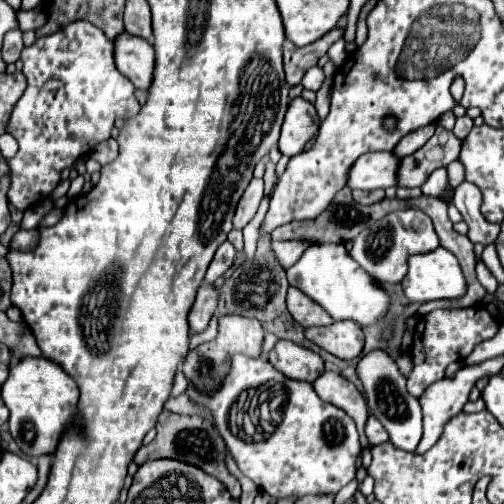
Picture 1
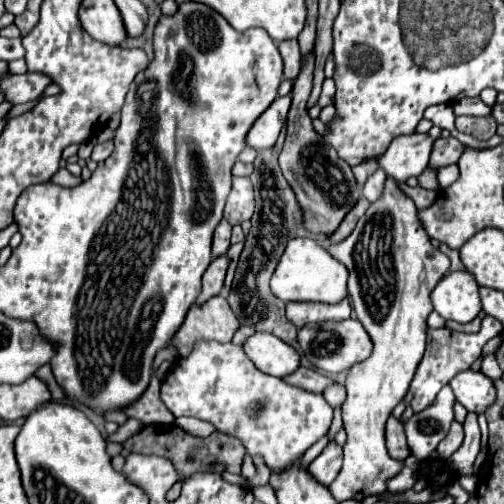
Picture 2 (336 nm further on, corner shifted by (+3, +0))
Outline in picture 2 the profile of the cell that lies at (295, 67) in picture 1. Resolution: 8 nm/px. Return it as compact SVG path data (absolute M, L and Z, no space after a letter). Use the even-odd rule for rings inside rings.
M285 40L279 44L279 52L283 56L283 76L287 80L295 80L299 76L301 70L301 50L299 50L299 42L297 40Z

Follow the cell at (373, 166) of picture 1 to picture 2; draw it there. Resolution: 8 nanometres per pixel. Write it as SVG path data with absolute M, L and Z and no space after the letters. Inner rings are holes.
M425 134L397 136L389 144L387 152L379 158L379 166L389 178L401 184L411 176L419 176L427 168L431 146L433 138Z

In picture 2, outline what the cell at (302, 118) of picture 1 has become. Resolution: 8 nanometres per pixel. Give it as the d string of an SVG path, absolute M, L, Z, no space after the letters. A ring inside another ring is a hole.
M291 96L275 98L275 102L261 114L261 118L253 124L247 136L247 144L255 150L273 148L283 128L283 120L291 108Z

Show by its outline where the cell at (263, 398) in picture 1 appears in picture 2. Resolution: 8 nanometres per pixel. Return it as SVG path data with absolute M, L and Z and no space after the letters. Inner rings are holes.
M197 342L187 358L179 358L171 374L161 384L161 400L175 416L193 416L211 422L219 432L235 436L243 442L247 456L261 456L271 470L271 474L283 472L289 464L299 460L309 446L321 440L331 426L333 410L321 394L305 392L287 384L283 378L263 374L235 344L219 342Z

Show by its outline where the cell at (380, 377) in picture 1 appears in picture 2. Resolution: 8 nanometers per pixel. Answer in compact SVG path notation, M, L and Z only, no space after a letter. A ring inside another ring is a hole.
M447 384L435 398L433 406L425 408L423 412L415 412L409 420L403 422L409 450L417 460L429 458L437 444L445 438L453 420L453 402L453 390Z

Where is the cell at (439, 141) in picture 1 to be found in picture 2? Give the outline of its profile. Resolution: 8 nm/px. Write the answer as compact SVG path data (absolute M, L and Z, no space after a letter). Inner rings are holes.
M437 138L435 144L433 144L433 152L431 152L431 158L429 158L429 168L431 170L439 170L443 166L449 166L449 164L455 164L457 158L461 156L463 152L463 144L457 140L457 138Z

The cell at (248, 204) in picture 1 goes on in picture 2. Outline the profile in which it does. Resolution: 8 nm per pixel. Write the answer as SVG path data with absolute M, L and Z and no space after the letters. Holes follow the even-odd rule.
M233 178L233 190L227 198L225 206L225 220L229 224L241 224L253 216L255 196L253 196L253 184L249 178Z

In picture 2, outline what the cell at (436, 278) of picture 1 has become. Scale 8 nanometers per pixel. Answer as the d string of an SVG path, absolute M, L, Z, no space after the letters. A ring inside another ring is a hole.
M449 272L437 282L431 292L431 302L435 312L439 312L445 320L455 322L471 322L479 310L479 284L469 276L469 272Z

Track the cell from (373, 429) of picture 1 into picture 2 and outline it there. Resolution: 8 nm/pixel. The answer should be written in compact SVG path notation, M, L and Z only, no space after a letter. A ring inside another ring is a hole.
M395 418L387 420L387 424L385 424L385 440L387 440L387 450L389 450L391 458L403 460L403 458L409 456L403 424L399 420L395 420Z

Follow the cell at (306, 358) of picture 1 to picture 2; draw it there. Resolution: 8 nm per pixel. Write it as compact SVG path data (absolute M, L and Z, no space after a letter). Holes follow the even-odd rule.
M255 332L245 344L245 354L251 358L251 362L265 374L273 374L279 378L285 378L287 374L293 374L299 368L299 354L293 346L285 344L273 334Z

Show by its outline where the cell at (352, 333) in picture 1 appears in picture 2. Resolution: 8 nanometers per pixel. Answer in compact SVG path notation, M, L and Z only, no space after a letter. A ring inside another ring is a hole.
M349 318L343 322L321 322L321 324L307 324L299 330L299 344L301 350L305 352L307 360L319 368L325 370L329 374L337 374L343 370L349 370L353 364L365 360L371 354L371 338L365 332L365 328L361 326L359 320Z

